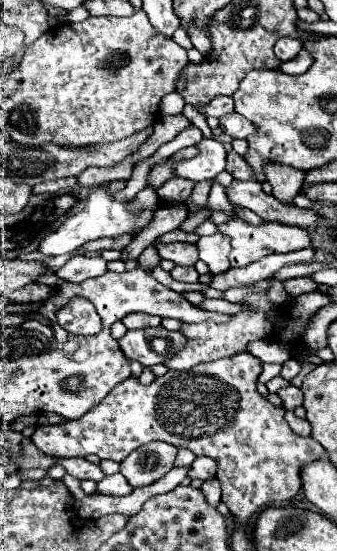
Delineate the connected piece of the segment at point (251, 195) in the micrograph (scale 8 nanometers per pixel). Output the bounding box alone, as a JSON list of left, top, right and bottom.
[226,181,318,225]

